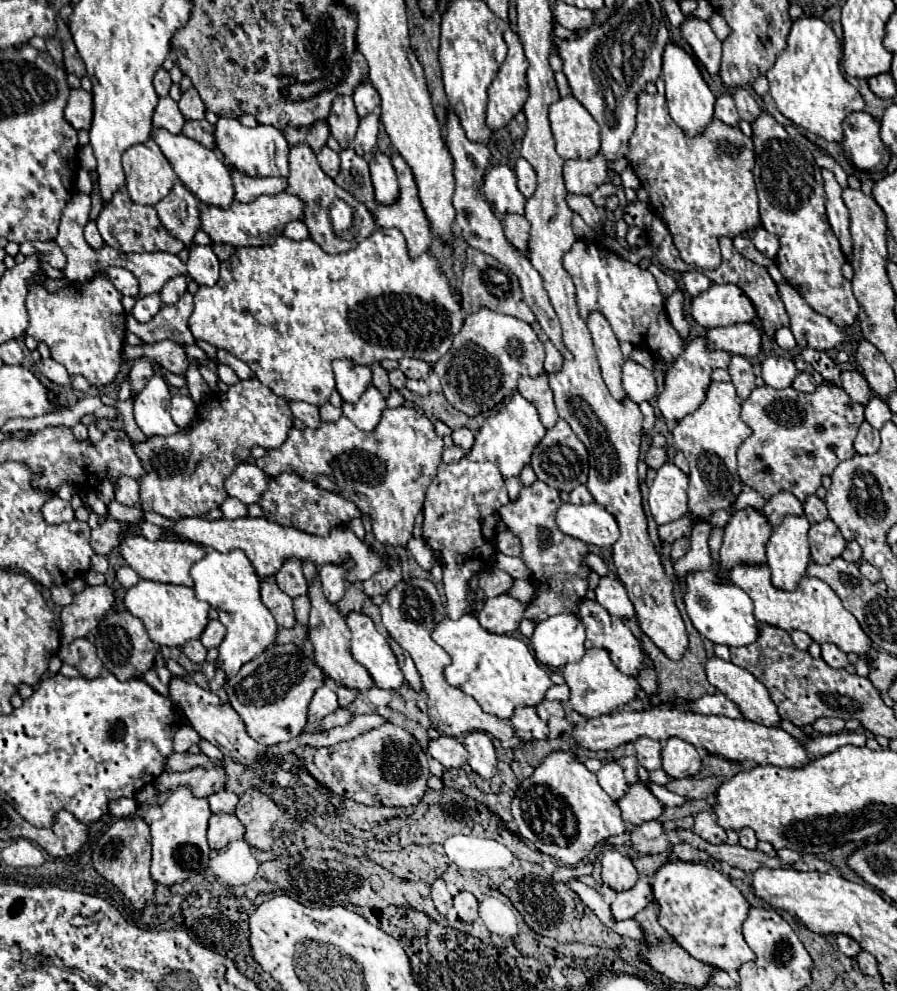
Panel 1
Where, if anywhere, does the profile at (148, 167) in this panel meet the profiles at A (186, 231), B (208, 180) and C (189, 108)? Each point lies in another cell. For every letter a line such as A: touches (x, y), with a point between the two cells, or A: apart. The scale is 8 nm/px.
A: touches (165, 195)
B: touches (165, 157)
C: apart

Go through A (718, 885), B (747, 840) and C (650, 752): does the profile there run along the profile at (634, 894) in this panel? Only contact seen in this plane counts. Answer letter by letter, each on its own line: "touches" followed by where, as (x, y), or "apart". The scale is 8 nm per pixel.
A: touches (652, 889)
B: apart
C: apart

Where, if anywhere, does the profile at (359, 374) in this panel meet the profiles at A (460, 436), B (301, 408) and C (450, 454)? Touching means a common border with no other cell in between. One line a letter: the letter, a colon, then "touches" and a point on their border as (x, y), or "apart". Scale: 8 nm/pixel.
A: apart
B: apart
C: apart

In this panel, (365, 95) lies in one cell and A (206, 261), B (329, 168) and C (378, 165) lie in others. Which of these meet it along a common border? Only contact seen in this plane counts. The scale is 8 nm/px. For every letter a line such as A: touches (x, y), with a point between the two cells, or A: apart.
A: apart
B: apart
C: apart

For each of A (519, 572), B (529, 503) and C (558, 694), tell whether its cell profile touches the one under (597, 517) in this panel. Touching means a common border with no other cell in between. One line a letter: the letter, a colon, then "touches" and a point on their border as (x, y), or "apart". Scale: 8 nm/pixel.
A: apart
B: touches (563, 532)
C: apart

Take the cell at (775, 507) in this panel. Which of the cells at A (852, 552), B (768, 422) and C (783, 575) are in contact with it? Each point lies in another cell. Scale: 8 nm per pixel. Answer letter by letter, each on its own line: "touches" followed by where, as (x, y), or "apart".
A: apart
B: touches (789, 492)
C: touches (785, 517)

